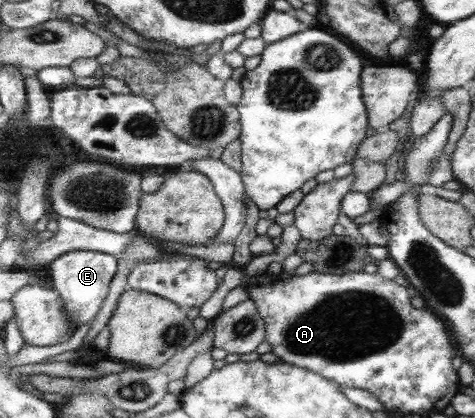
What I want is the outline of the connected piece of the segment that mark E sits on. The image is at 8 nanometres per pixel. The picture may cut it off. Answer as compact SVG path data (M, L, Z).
M71 251L61 255L48 267L48 279L63 297L73 328L91 323L100 311L111 290L111 283L118 274L118 257L99 251Z

